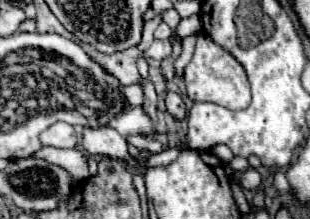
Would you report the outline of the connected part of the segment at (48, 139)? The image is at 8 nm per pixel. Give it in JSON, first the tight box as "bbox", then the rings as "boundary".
{"bbox":[39,122,77,148],"boundary":[[[55,122],[39,136],[43,146],[53,148],[75,148],[77,146],[77,130],[67,122]]]}

